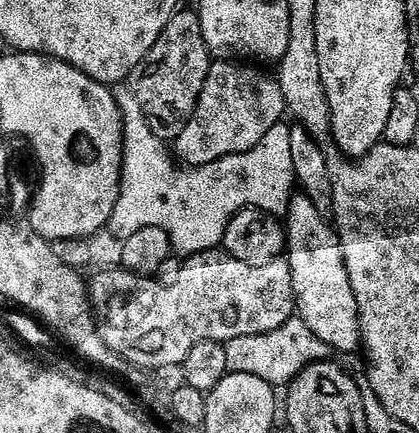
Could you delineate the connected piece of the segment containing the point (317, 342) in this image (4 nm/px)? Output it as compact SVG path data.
M300 316L289 318L284 325L270 333L234 338L225 343L225 348L229 373L258 376L275 388L291 385L307 367L327 361L332 354L330 346L320 340Z

